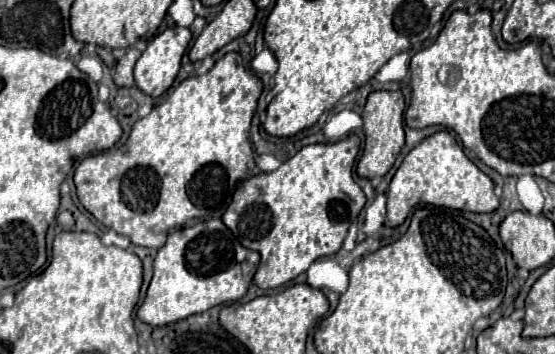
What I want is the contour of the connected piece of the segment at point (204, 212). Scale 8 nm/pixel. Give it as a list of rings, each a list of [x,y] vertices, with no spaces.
[[[237,52],[225,54],[207,74],[189,76],[163,104],[155,106],[149,116],[135,122],[121,150],[115,148],[91,154],[79,162],[73,180],[81,204],[99,222],[127,236],[135,246],[157,250],[165,244],[169,232],[193,226],[195,222],[221,218],[231,204],[239,182],[259,174],[259,170],[255,170],[253,150],[249,144],[249,128],[261,90],[263,82],[257,74],[247,70],[245,60]]]

